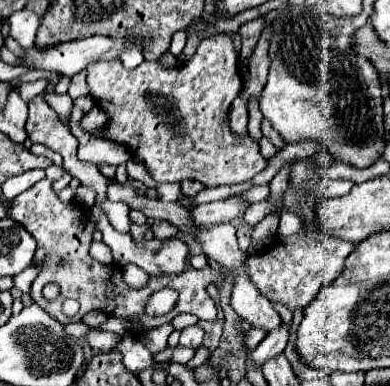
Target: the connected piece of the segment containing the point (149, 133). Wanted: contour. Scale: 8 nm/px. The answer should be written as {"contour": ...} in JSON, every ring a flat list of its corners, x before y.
{"contour":[[226,33,202,39,194,57,188,63,172,69,162,69,154,61,144,61,136,69,126,69,122,61,98,61,88,65,86,73,94,105,104,109,108,115,108,123,102,129,90,133,94,137,124,145,136,159,144,163,148,175,154,181,180,183,184,179,192,179,204,187,220,187,250,181,268,167,268,159,262,157,258,141,254,141,250,135,236,135,230,129,228,111,232,97,238,97,240,93,242,77,238,53,234,51,234,45]]}

